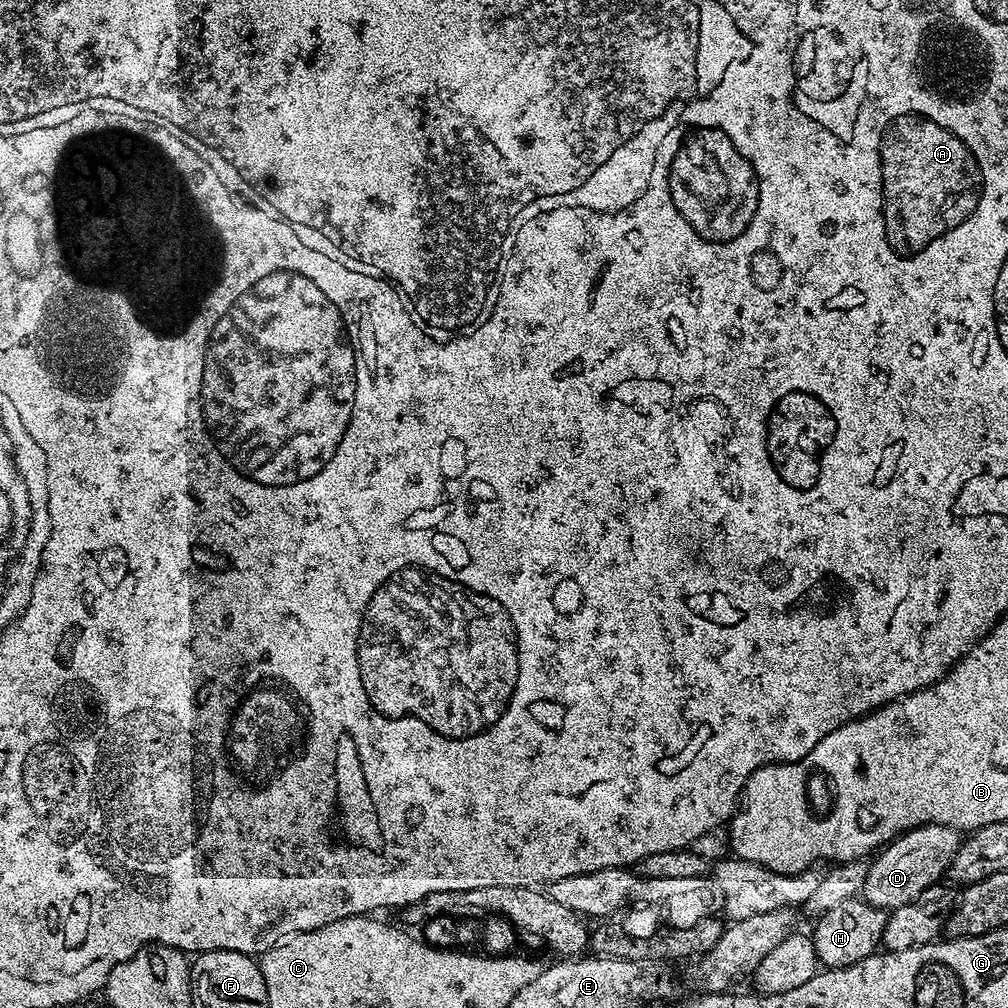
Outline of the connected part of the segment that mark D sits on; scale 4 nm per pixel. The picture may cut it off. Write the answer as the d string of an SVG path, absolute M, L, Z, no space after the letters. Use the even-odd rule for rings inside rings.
M924 824L896 837L869 863L862 891L863 903L872 908L891 910L919 900L927 893L930 885L937 883L947 873L961 841L961 833L941 824Z

